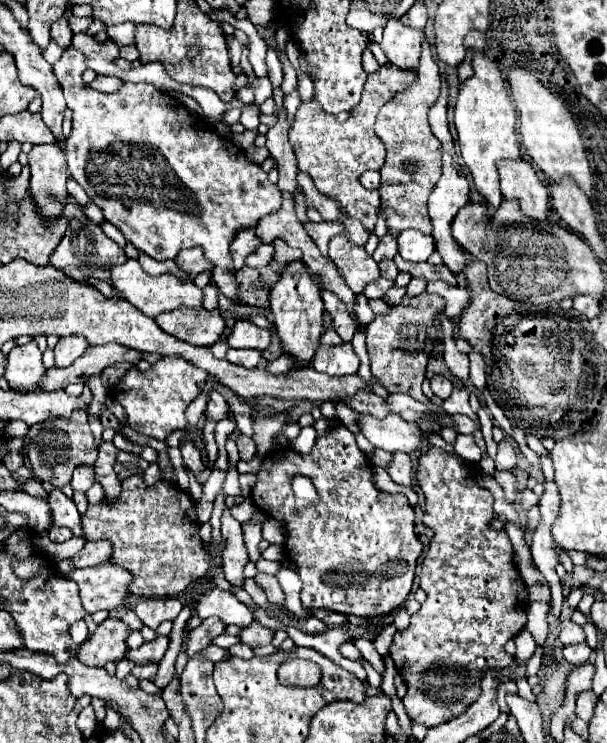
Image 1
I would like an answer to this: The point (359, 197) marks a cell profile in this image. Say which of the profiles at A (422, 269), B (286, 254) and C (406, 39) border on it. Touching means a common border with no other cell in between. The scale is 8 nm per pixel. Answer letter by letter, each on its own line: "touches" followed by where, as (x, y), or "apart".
A: apart
B: apart
C: touches (401, 67)

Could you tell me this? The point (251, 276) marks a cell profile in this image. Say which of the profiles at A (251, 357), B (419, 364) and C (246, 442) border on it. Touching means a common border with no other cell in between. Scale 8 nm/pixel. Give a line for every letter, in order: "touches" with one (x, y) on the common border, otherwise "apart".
A: apart
B: apart
C: apart

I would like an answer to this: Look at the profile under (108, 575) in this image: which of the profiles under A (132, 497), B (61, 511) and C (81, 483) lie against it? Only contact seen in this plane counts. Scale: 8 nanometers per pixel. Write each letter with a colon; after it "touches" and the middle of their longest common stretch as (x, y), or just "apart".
A: touches (125, 570)
B: apart
C: apart

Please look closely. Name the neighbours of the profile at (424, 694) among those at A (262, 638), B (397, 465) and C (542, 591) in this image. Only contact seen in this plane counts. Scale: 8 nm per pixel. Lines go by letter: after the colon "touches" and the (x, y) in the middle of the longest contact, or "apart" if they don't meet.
A: apart
B: touches (414, 470)
C: touches (527, 594)

